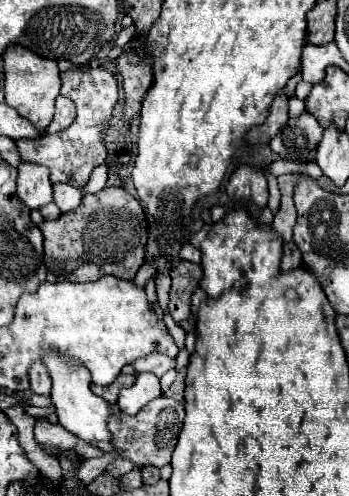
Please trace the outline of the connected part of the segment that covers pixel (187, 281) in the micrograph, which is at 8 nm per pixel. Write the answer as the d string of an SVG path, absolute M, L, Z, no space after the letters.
M181 260L173 270L173 286L171 286L171 302L169 302L169 314L177 324L185 322L191 314L191 296L193 290L199 286L199 280L203 276L203 270L199 264Z

